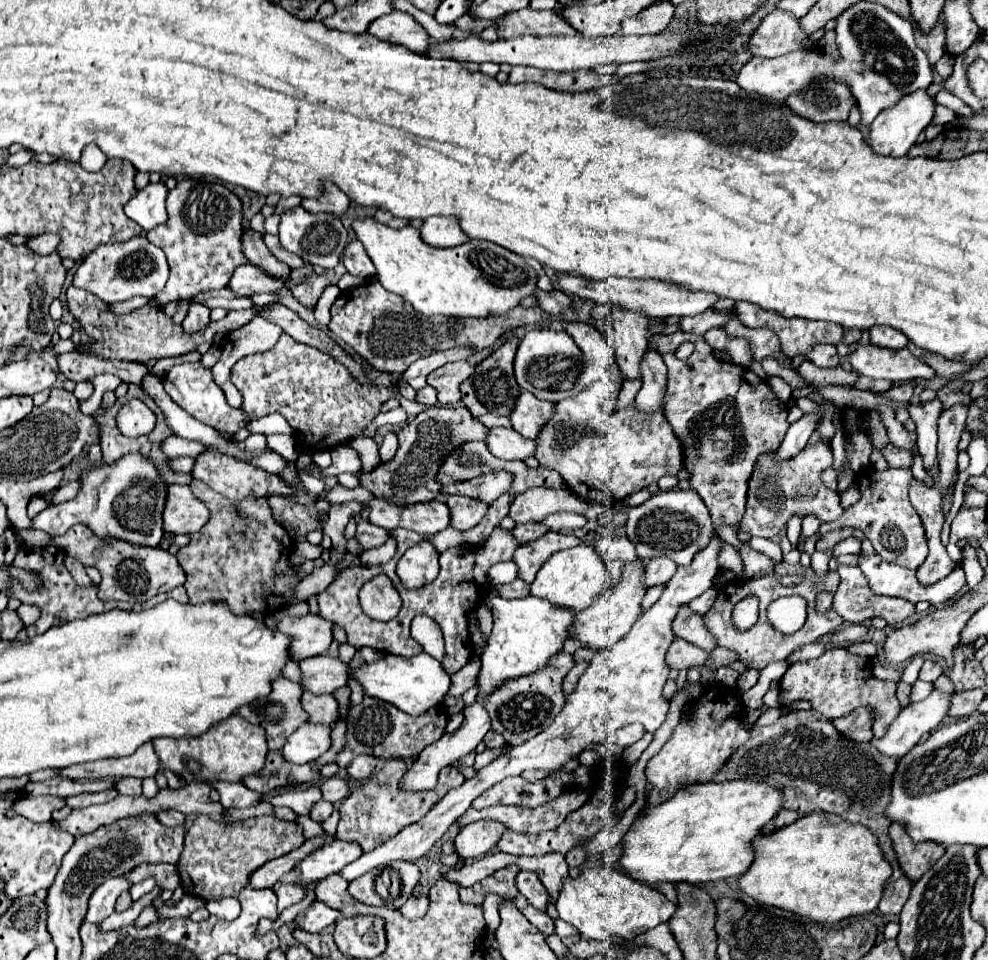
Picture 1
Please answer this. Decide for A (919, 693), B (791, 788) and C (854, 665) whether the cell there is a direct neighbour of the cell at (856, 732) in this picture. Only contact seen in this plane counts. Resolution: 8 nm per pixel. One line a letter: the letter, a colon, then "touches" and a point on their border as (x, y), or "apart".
A: apart
B: touches (847, 736)
C: touches (860, 707)

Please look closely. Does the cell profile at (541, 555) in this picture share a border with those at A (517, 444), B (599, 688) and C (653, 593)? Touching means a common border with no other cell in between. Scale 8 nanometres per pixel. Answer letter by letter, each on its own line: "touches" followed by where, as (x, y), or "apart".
A: apart
B: apart
C: apart

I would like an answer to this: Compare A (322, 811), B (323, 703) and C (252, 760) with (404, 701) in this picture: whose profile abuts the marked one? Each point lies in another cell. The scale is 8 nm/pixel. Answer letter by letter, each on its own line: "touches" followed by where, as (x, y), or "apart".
A: apart
B: apart
C: apart

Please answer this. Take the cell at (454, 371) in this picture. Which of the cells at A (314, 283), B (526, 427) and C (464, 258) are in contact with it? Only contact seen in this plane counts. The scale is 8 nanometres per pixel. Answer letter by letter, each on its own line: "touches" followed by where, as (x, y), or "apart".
A: apart
B: apart
C: apart

